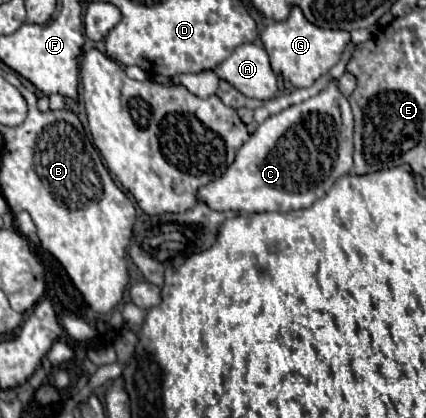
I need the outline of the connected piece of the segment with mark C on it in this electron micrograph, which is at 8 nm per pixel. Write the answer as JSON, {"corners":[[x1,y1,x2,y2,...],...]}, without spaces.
{"corners":[[331,79,315,97,291,105,257,125,229,169,219,179,203,185,195,197,221,213,293,211,313,205,337,177,349,171,353,171,353,113,337,81]]}

